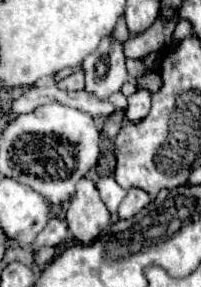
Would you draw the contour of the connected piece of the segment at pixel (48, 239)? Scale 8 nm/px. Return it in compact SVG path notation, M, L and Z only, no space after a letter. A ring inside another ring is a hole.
M55 216L49 220L45 230L35 238L33 248L37 250L41 246L59 246L59 244L63 244L65 238L67 238L67 222Z

